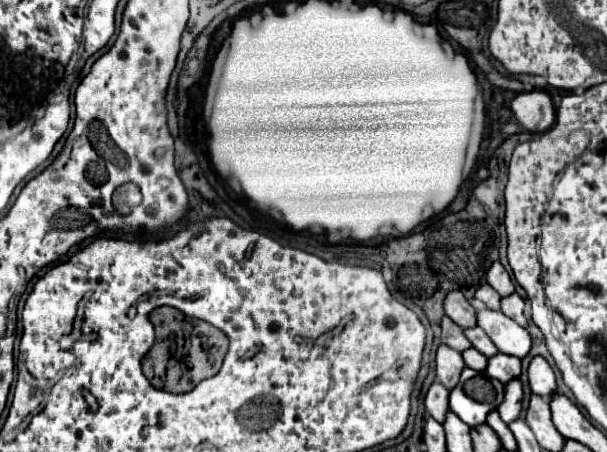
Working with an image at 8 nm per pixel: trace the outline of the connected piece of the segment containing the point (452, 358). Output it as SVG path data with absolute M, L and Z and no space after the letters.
M440 345L438 347L438 353L436 353L436 379L448 387L448 389L454 389L460 381L460 373L464 369L464 359L458 351L446 347L446 345Z

